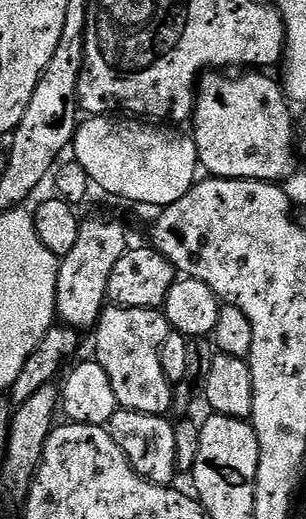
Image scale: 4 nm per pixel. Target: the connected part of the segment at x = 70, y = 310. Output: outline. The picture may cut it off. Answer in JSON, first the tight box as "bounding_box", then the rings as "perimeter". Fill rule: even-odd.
{"bounding_box":[57,220,127,330],"perimeter":[[[81,220],[75,250],[60,257],[57,270],[57,316],[62,325],[84,330],[92,329],[101,311],[107,306],[111,270],[127,251],[125,228],[117,220]]]}

